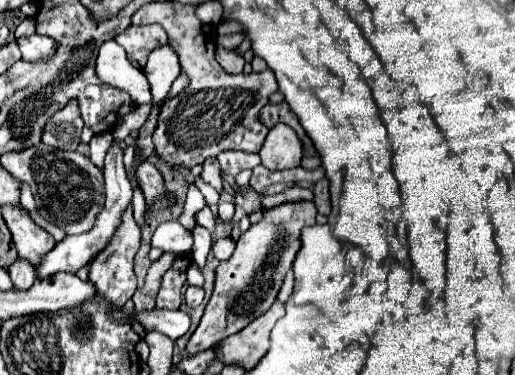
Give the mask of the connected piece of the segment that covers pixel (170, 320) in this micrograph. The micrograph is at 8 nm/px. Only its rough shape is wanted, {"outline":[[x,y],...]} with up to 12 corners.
{"outline":[[184,310],[136,314],[144,328],[170,340],[182,338],[192,324]]}

